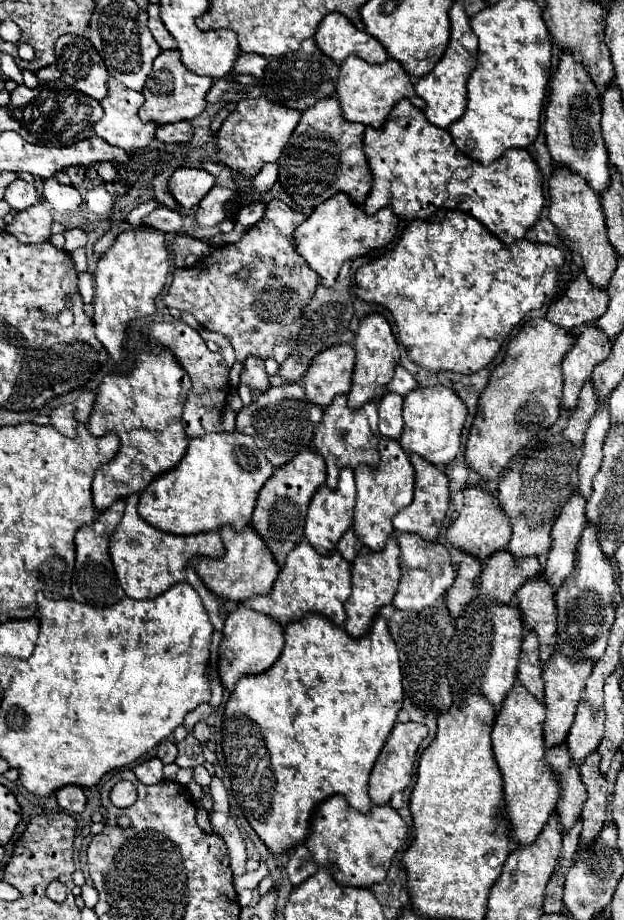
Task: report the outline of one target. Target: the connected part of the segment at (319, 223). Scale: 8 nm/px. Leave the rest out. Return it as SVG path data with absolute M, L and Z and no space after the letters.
M337 193L321 207L317 207L295 231L295 251L305 259L305 263L319 275L319 283L323 287L331 287L337 279L337 273L345 261L353 261L357 257L367 255L369 251L381 249L389 245L397 233L399 219L391 209L381 209L375 215L367 215L361 207L353 205L345 193Z

